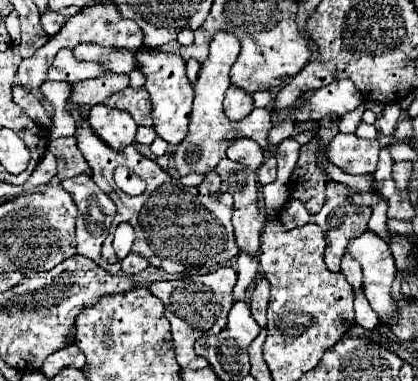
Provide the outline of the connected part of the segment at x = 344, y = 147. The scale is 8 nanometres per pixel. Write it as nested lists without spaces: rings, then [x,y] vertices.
[[[338,133],[328,145],[330,161],[350,175],[368,175],[376,171],[380,143],[378,139],[368,141],[356,135]]]

